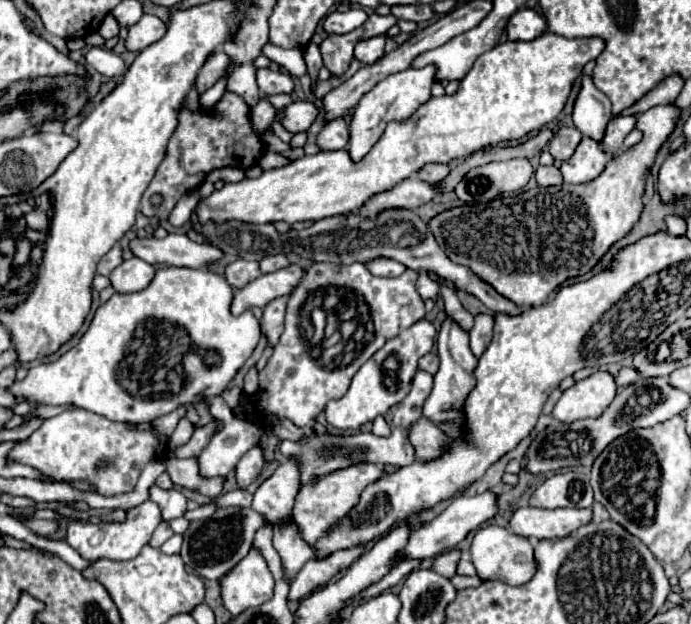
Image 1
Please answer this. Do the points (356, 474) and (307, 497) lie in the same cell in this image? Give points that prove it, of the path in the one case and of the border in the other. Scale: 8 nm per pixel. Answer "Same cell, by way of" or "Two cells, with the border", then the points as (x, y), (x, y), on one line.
Same cell, by way of (332, 497)

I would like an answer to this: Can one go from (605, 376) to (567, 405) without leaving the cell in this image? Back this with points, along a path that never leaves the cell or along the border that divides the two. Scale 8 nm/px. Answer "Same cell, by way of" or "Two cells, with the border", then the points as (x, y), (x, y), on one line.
Same cell, by way of (592, 397)

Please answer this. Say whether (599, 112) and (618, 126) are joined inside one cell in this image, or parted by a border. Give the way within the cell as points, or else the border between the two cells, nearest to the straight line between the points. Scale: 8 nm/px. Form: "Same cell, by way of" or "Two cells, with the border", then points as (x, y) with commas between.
Two cells, with the border (584, 136), (596, 139), (597, 141), (602, 139), (607, 123), (611, 120), (611, 117), (614, 117), (614, 114)

